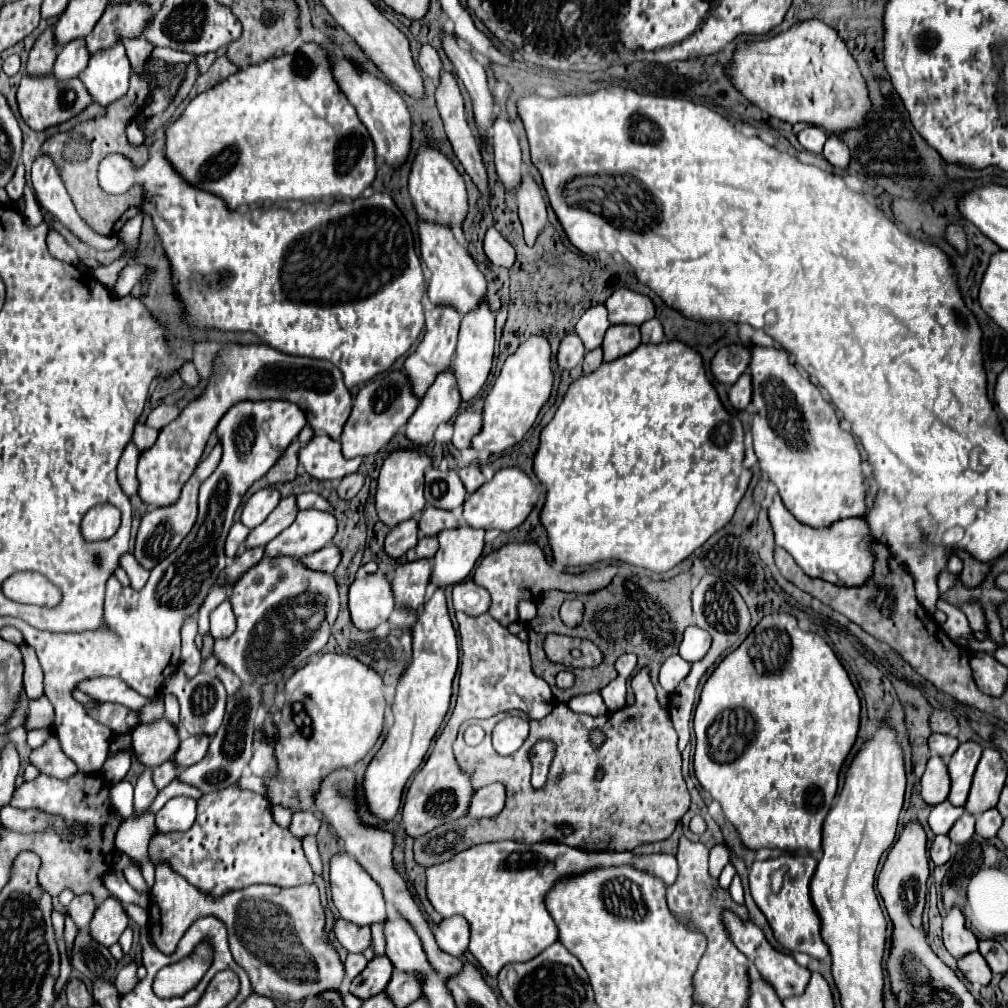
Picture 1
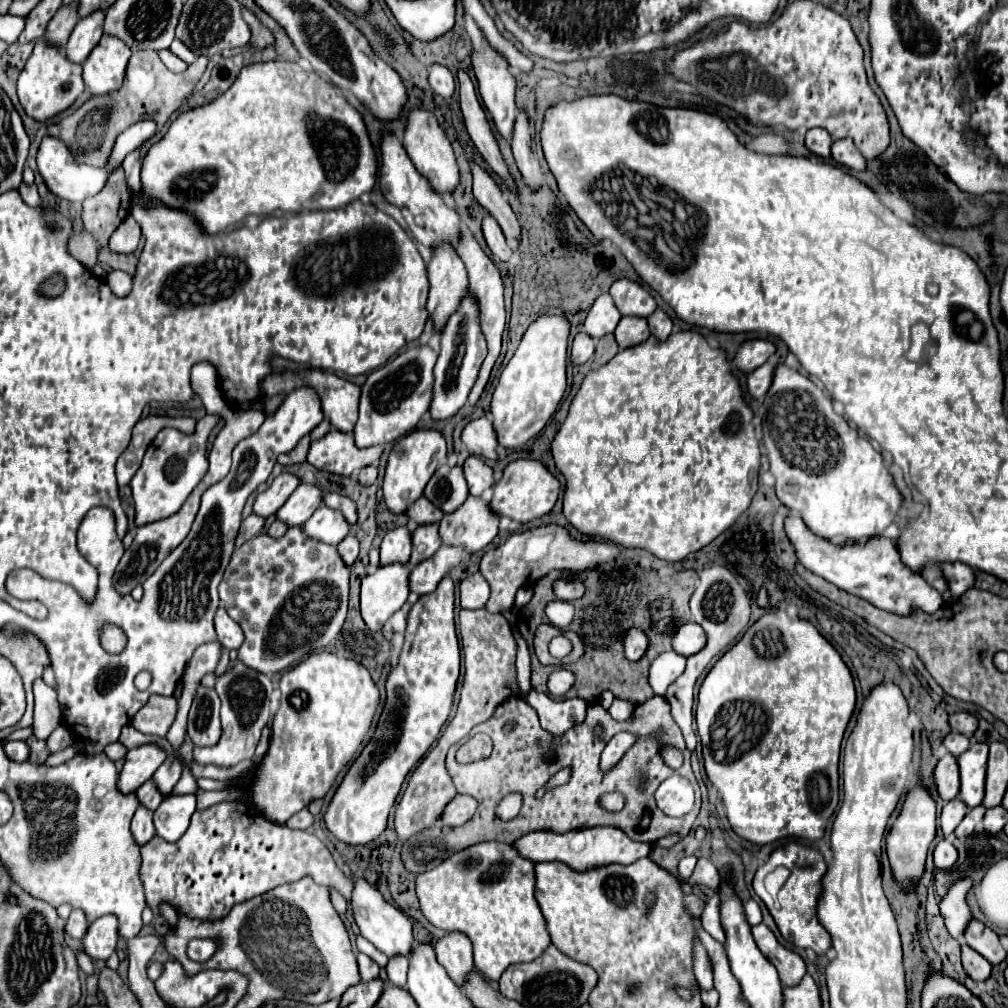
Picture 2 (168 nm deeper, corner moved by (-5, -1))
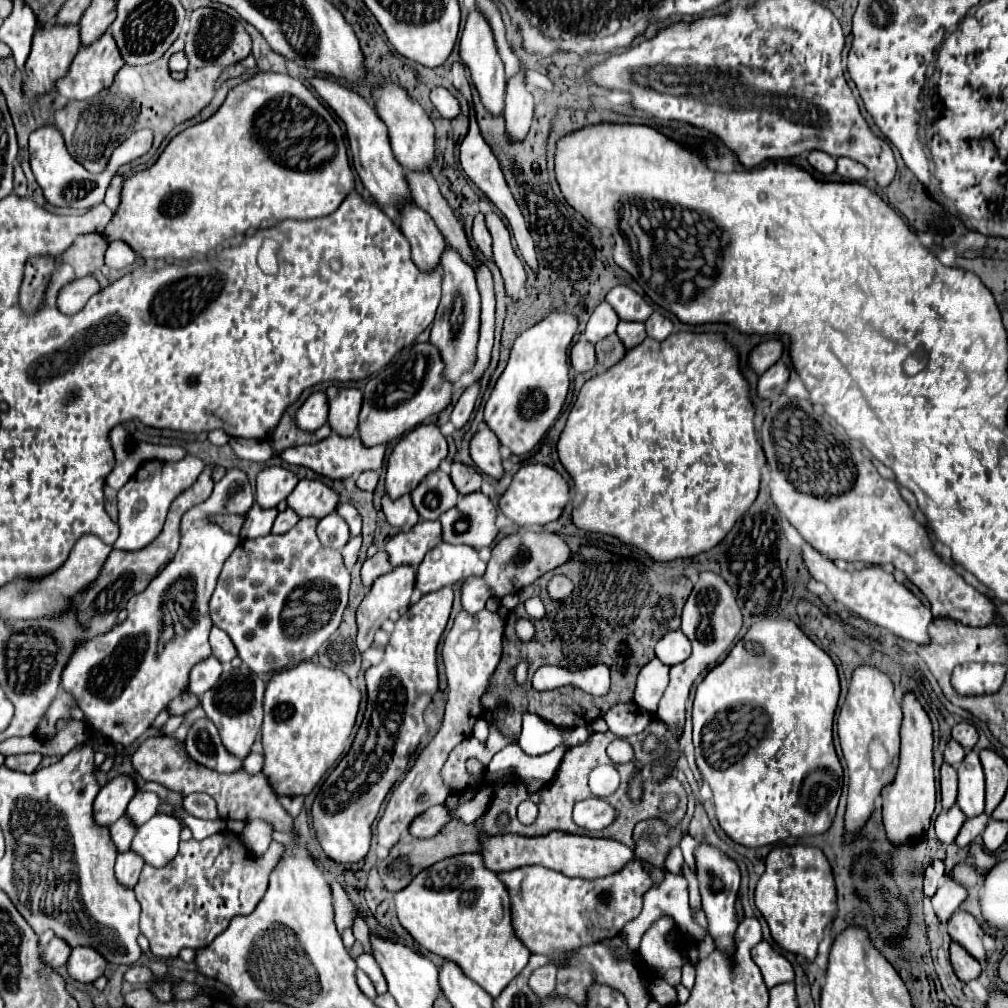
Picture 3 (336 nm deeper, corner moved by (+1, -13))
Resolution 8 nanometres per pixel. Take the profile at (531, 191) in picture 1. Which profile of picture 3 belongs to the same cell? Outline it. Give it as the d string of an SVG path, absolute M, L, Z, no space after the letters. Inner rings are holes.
M516 75L508 79L504 121L510 143L522 143L526 139L532 123L532 111L534 111L534 99L526 89L522 77Z

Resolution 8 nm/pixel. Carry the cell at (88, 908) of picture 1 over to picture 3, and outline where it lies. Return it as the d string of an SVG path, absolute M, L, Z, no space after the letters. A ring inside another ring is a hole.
M54 937L54 939L46 945L42 957L46 957L46 963L48 963L48 965L54 965L54 969L56 969L56 967L60 967L60 965L64 965L64 963L68 961L70 951L72 951L72 947L66 945L64 939Z

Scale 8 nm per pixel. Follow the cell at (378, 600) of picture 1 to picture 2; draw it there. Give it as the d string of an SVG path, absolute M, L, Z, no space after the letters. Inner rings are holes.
M392 563L362 579L360 609L370 631L380 631L388 617L406 603L410 593L408 573L408 565Z

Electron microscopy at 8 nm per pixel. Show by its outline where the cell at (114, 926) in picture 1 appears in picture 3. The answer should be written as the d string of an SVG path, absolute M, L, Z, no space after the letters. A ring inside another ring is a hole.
M74 947L68 959L68 971L76 981L94 983L104 975L106 959L92 947Z

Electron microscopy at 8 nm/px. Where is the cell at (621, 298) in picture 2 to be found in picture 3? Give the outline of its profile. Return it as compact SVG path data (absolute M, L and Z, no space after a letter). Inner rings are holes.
M618 285L608 291L606 301L614 307L622 321L646 321L652 315L652 307L630 287Z

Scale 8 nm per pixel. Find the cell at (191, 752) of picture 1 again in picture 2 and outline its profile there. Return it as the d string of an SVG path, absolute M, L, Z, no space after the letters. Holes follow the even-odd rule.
M164 761L152 775L152 781L156 781L156 785L160 785L160 793L164 793L164 797L168 797L180 779L180 773L182 773L180 761Z

